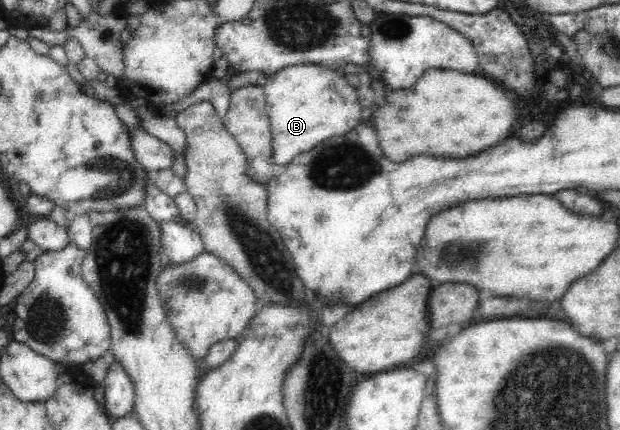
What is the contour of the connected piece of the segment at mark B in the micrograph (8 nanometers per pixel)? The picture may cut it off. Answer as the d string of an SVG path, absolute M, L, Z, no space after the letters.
M300 64L280 69L267 77L263 87L277 169L286 167L298 153L313 149L320 141L348 133L362 118L356 88L338 76L336 70L321 65Z

